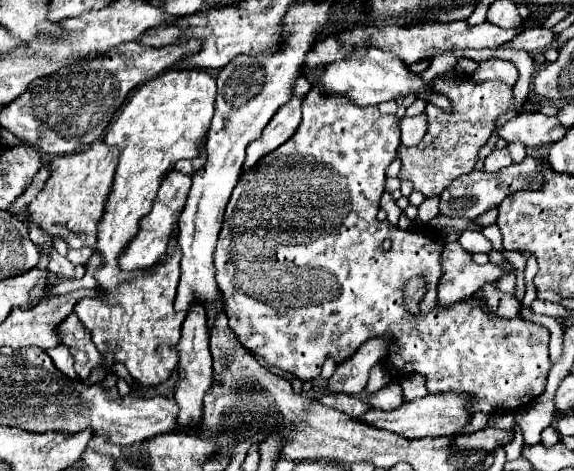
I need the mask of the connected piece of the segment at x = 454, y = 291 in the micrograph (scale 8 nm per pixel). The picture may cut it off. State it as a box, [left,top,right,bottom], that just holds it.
[437,241,503,307]

